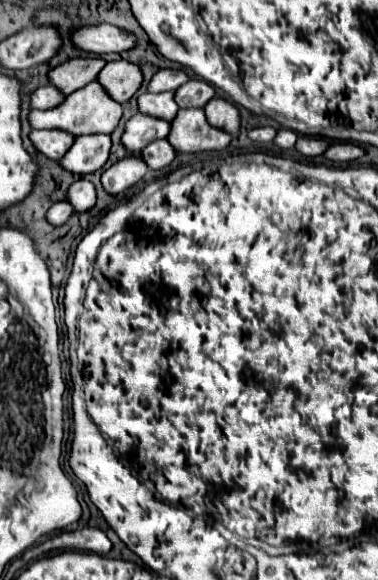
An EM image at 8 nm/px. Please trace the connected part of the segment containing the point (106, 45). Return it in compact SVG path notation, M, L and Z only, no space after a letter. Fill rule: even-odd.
M97 24L97 26L81 26L71 32L71 42L75 48L93 52L93 54L107 54L107 52L125 52L137 44L137 38L125 30L119 30L111 24Z

